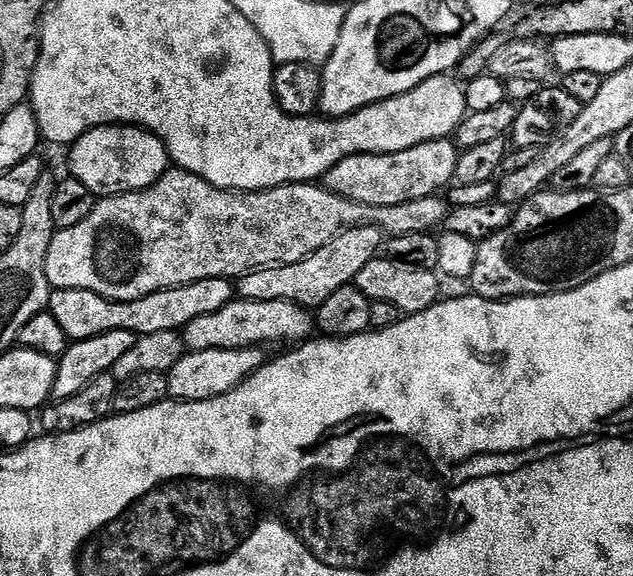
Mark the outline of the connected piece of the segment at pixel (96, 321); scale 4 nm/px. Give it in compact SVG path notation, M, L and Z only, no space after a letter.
M216 278L160 290L151 296L143 296L130 302L113 302L95 292L53 290L49 296L47 310L55 316L55 320L59 320L59 328L63 328L63 332L71 340L99 336L112 330L126 330L140 336L168 330L184 331L185 326L191 324L191 320L199 320L199 316L211 316L211 312L219 312L219 308L234 301L234 298L234 283L227 278Z

